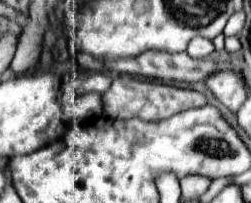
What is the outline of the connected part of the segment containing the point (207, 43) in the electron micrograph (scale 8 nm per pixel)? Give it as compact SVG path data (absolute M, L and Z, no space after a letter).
M194 37L194 41L190 41L188 47L186 47L186 53L188 53L190 57L194 57L194 59L204 59L204 57L208 57L212 51L214 51L212 41L210 41L210 39L204 39L204 37Z

